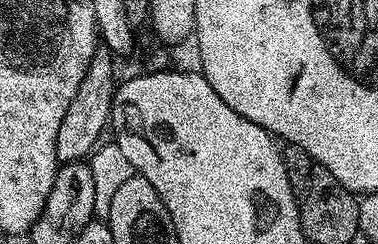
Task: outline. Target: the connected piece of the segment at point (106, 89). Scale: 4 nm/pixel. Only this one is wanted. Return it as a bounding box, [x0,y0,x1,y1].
[57,47,117,164]

